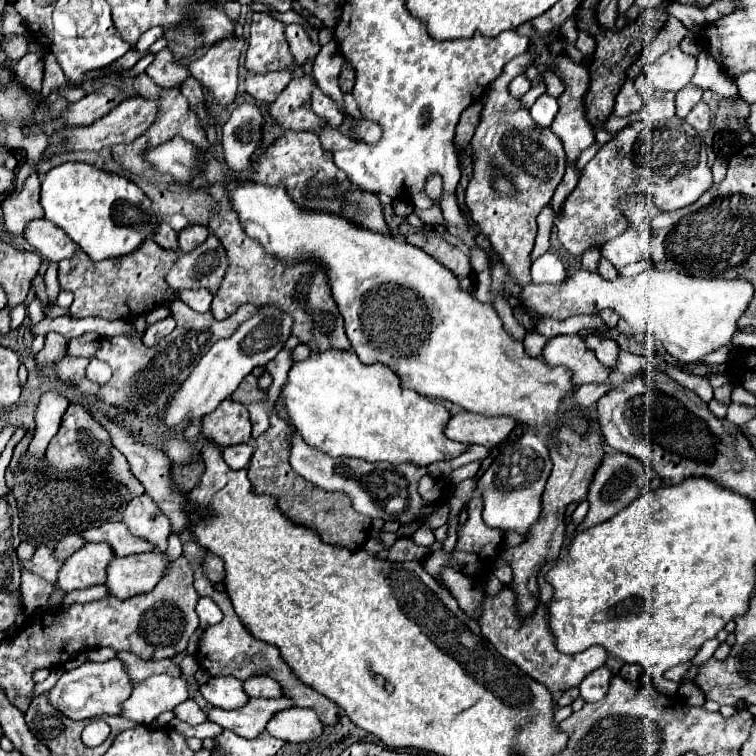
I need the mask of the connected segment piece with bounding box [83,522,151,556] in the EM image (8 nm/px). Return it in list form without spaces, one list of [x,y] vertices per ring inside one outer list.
[[[107,522],[101,524],[99,528],[85,530],[83,538],[87,542],[111,544],[115,556],[131,556],[131,554],[141,554],[151,550],[151,544],[147,544],[147,540],[139,540],[137,536],[131,536],[123,522]]]

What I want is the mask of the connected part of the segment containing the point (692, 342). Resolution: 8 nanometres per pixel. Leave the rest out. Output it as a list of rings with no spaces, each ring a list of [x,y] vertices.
[[[649,268],[633,278],[617,278],[613,282],[603,280],[597,272],[577,270],[573,276],[567,276],[561,284],[527,284],[521,290],[523,302],[537,314],[563,320],[575,314],[595,314],[603,308],[613,308],[619,312],[619,316],[635,330],[645,332],[647,336],[655,336],[663,348],[679,362],[699,362],[705,354],[731,344],[733,334],[737,332],[737,320],[747,310],[747,304],[751,304],[751,296],[755,294],[755,286],[749,280],[735,278],[735,280],[723,280],[723,278],[697,278],[687,276],[677,270],[657,270]]]

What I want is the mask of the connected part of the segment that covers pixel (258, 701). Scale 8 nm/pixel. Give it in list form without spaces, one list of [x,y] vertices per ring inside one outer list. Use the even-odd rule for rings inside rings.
[[[287,696],[281,698],[253,698],[247,702],[245,708],[237,708],[237,710],[219,710],[213,708],[209,712],[209,720],[233,730],[235,734],[243,736],[243,738],[255,738],[259,736],[265,726],[267,720],[271,720],[271,716],[275,716],[275,712],[283,710],[283,708],[293,708],[293,700]]]

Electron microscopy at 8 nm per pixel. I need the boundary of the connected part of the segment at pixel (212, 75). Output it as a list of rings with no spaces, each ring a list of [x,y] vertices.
[[[229,36],[215,42],[199,60],[191,62],[191,76],[197,78],[215,98],[217,106],[231,106],[239,86],[239,56],[243,38]]]

